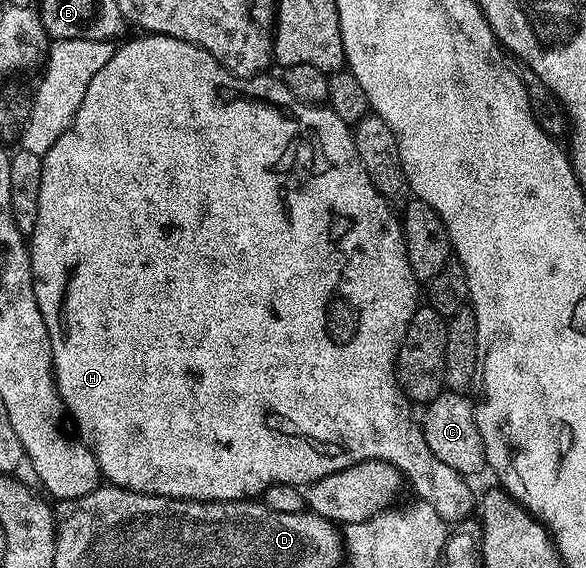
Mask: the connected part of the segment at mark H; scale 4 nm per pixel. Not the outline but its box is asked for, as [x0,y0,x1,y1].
[28,34,476,521]

